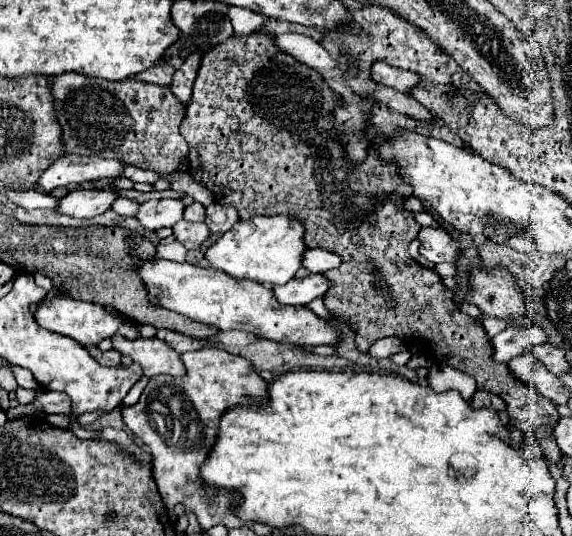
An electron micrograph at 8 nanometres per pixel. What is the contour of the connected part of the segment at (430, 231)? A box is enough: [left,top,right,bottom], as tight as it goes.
[418,226,458,264]

